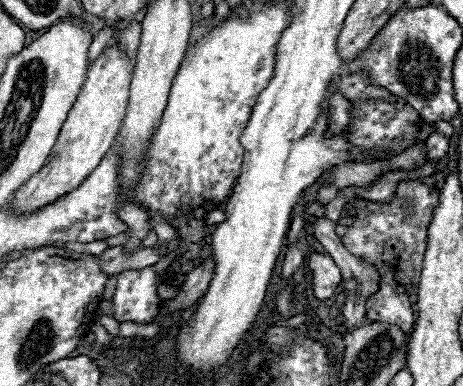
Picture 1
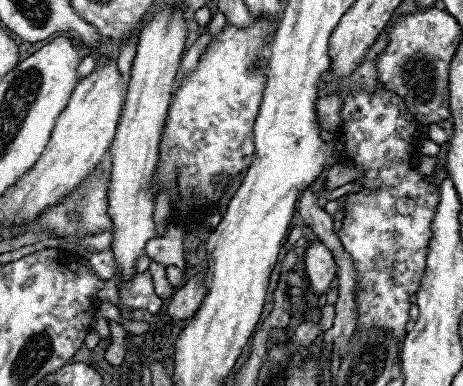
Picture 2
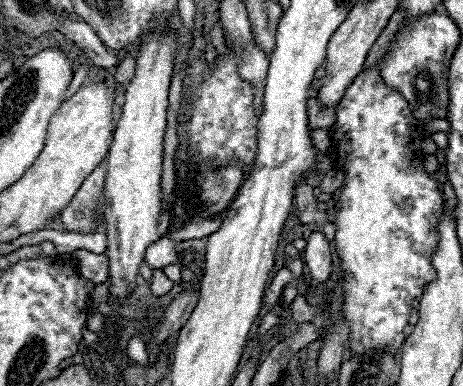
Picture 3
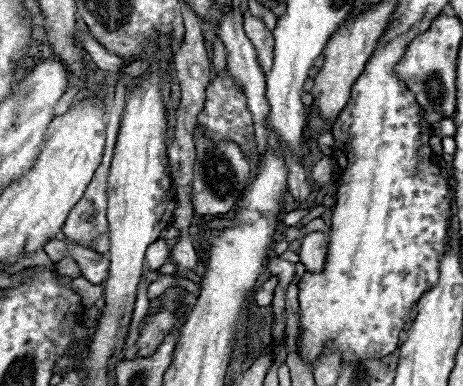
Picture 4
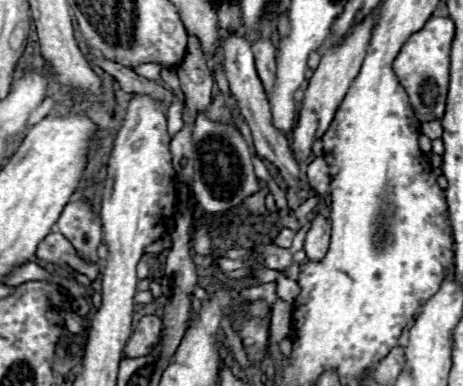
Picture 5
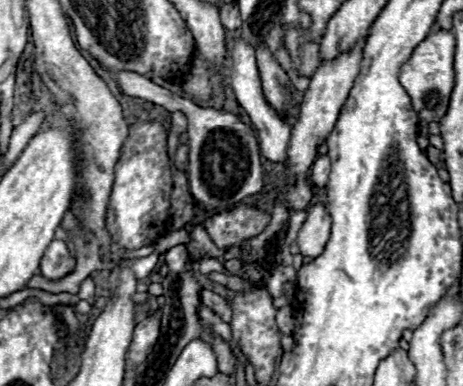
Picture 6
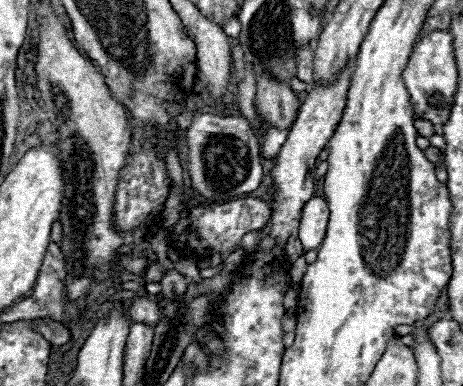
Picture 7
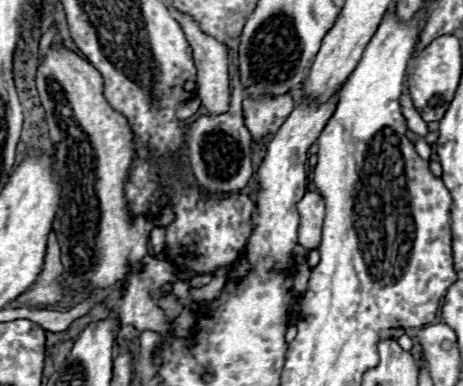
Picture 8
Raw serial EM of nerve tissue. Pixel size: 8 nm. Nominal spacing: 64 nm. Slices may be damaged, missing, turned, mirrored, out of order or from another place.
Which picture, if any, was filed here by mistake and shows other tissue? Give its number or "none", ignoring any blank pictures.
none

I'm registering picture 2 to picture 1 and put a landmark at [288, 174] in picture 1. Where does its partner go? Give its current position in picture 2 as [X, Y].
[294, 174]

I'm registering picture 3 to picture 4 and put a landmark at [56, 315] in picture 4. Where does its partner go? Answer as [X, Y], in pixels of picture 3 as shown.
[57, 311]

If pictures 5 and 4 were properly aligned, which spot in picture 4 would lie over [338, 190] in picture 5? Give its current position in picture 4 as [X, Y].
[341, 190]

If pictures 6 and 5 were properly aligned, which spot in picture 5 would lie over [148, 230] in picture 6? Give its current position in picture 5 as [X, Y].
[147, 227]

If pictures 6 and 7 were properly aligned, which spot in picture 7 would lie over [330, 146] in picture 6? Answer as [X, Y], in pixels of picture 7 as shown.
[330, 148]

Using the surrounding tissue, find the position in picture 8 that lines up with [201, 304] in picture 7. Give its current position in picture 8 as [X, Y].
[194, 308]

